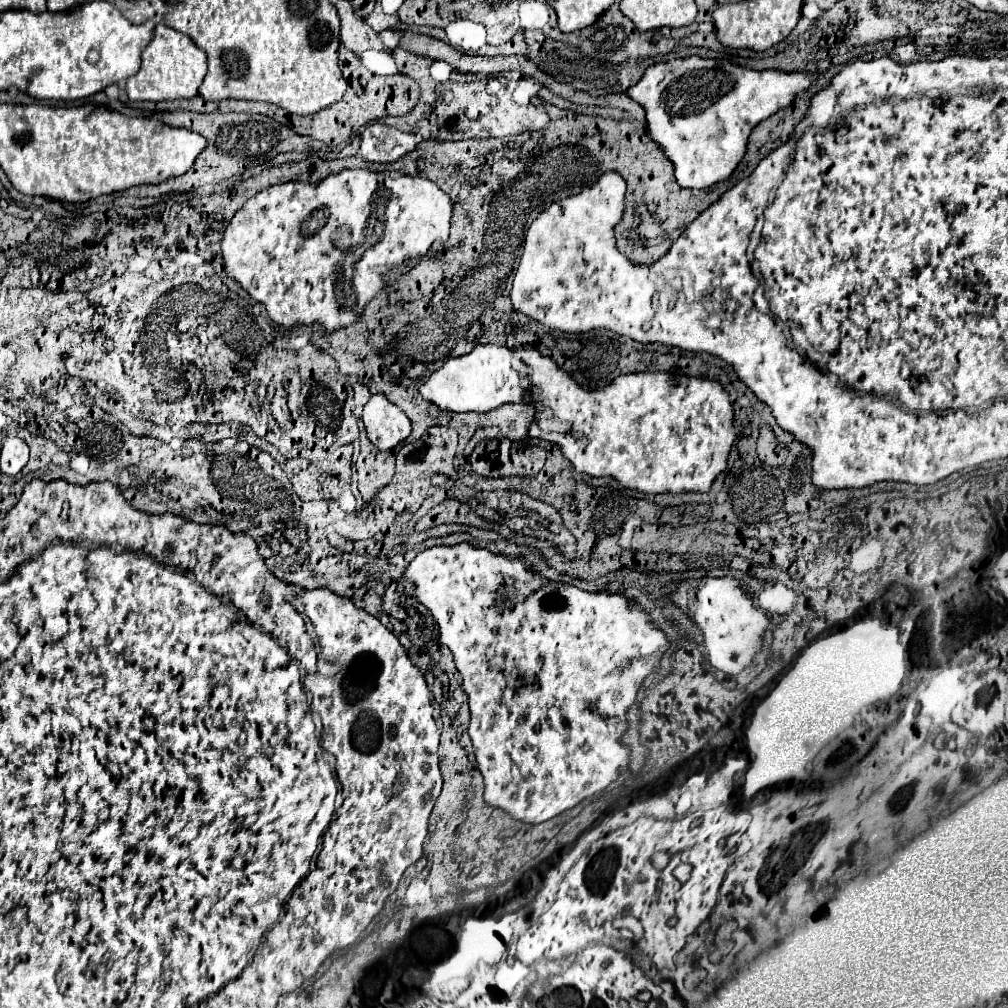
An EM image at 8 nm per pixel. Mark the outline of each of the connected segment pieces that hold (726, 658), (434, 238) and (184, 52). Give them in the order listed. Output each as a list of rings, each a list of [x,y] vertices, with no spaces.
[[[702,578],[698,582],[682,582],[672,594],[674,604],[688,612],[704,634],[704,646],[710,656],[710,664],[728,674],[740,674],[762,646],[762,634],[770,620],[754,608],[752,598],[740,588],[734,578]]]
[[[369,169],[343,170],[339,173],[330,174],[324,180],[316,184],[306,182],[284,182],[270,186],[250,200],[234,214],[232,222],[228,224],[222,240],[222,256],[224,256],[224,268],[226,274],[236,278],[254,300],[262,302],[270,314],[270,318],[276,324],[282,324],[286,328],[292,328],[296,324],[324,324],[326,332],[334,332],[338,328],[346,328],[352,322],[356,322],[356,314],[366,308],[366,304],[390,282],[398,280],[402,274],[412,270],[424,256],[428,256],[434,248],[434,252],[440,252],[444,242],[448,240],[448,228],[450,228],[450,216],[452,216],[452,202],[446,192],[442,192],[432,180],[422,176],[408,176],[402,172],[372,172]]]
[[[158,24],[154,30],[152,42],[142,52],[142,66],[134,78],[126,80],[126,92],[130,100],[142,102],[142,100],[176,100],[176,98],[192,98],[198,94],[198,88],[208,72],[206,52],[194,46],[192,38],[174,32],[168,26]]]

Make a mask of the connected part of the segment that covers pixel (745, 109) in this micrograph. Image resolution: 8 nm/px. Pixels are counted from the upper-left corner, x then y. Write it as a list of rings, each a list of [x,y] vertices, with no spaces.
[[[690,56],[648,66],[638,84],[630,86],[626,94],[646,110],[646,130],[650,138],[662,148],[664,156],[674,164],[674,176],[678,184],[684,188],[710,188],[712,184],[726,180],[742,162],[752,130],[762,120],[788,106],[794,96],[806,90],[810,84],[812,74],[786,74],[778,70],[758,72],[736,66],[728,60],[708,60],[700,56]]]

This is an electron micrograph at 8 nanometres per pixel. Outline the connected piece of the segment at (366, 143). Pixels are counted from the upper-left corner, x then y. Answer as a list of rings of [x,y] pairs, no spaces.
[[[372,124],[362,134],[360,156],[368,162],[394,162],[406,152],[416,150],[418,136],[400,132],[386,124]]]

